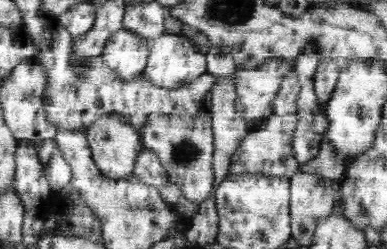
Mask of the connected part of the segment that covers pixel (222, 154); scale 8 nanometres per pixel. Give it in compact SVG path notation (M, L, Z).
M232 79L215 81L211 89L210 112L214 137L213 185L217 187L228 175L232 154L250 132L250 123L236 111L236 88Z

